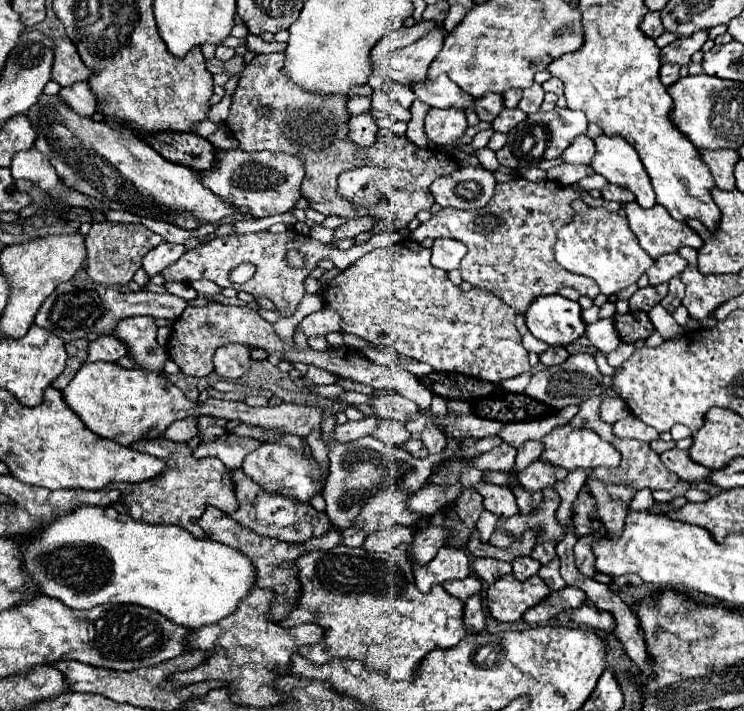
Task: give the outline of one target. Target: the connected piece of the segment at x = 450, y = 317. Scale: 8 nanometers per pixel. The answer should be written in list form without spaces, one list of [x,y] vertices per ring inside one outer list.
[[[402,241],[360,257],[354,267],[344,269],[328,283],[322,297],[324,303],[340,315],[344,333],[354,333],[376,347],[390,347],[400,355],[432,365],[436,371],[462,373],[488,383],[500,383],[502,379],[530,371],[528,351],[522,347],[520,333],[514,327],[516,311],[490,291],[462,291],[448,279],[446,271],[432,267],[430,249],[416,241]]]

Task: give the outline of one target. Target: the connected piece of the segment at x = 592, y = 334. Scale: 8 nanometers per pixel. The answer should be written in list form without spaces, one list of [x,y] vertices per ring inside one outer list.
[[[602,319],[602,321],[596,321],[592,325],[586,325],[586,333],[584,335],[602,353],[610,353],[612,349],[616,349],[620,345],[620,337],[618,337],[618,333],[614,329],[614,321],[612,319]]]

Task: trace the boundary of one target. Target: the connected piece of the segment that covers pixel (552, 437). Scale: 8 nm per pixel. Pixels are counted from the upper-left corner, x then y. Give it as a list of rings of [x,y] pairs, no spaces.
[[[558,425],[554,427],[548,435],[542,437],[542,443],[544,443],[544,451],[542,451],[542,461],[548,461],[552,465],[560,465],[568,471],[572,469],[594,469],[598,465],[604,465],[604,467],[618,467],[620,465],[620,453],[614,449],[614,445],[610,445],[608,441],[602,441],[598,437],[596,431],[592,429],[586,429],[586,427],[572,427],[572,425]]]

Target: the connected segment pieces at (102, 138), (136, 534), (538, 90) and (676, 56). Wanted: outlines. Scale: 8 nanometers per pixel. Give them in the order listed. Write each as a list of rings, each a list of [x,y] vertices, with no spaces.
[[[40,95],[38,103],[26,115],[32,123],[32,129],[38,135],[34,147],[40,149],[40,153],[48,155],[60,179],[70,189],[76,189],[84,195],[92,195],[98,201],[104,201],[110,209],[122,209],[122,211],[136,213],[140,217],[168,221],[182,229],[198,229],[202,223],[218,223],[228,215],[240,213],[236,207],[230,207],[218,195],[206,189],[190,167],[166,161],[150,145],[138,141],[138,137],[126,131],[124,127],[112,127],[106,121],[94,121],[90,117],[82,117],[74,113],[58,95]]]
[[[82,505],[82,509],[66,513],[66,517],[56,517],[54,525],[46,525],[38,537],[20,541],[18,545],[22,551],[22,567],[38,591],[60,599],[72,609],[132,603],[154,609],[188,629],[200,629],[234,613],[238,603],[254,587],[254,565],[240,551],[212,539],[198,539],[182,527],[136,521],[128,513],[118,513],[114,507]]]
[[[534,83],[532,87],[528,87],[528,89],[522,93],[522,99],[520,99],[518,107],[520,107],[524,113],[536,113],[536,111],[540,109],[542,101],[544,101],[544,89],[542,89],[538,83]]]
[[[702,29],[690,37],[678,37],[668,47],[660,51],[660,57],[664,63],[676,63],[676,65],[688,65],[690,57],[702,49],[702,45],[708,39],[708,31]]]

